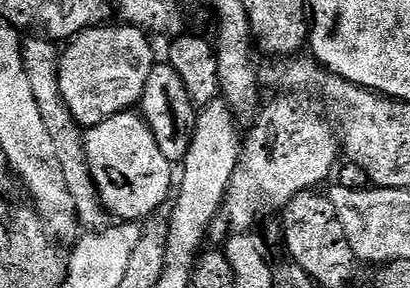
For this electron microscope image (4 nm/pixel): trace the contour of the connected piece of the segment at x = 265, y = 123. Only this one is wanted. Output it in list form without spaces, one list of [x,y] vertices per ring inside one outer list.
[[[293,93],[273,98],[277,99],[260,108],[261,116],[254,121],[249,136],[244,136],[240,164],[231,177],[220,217],[212,223],[211,235],[218,241],[224,240],[231,229],[252,232],[264,207],[283,209],[299,193],[320,188],[320,183],[332,173],[337,155],[339,159],[339,140],[324,114],[318,111],[317,115],[315,108],[300,103]]]

